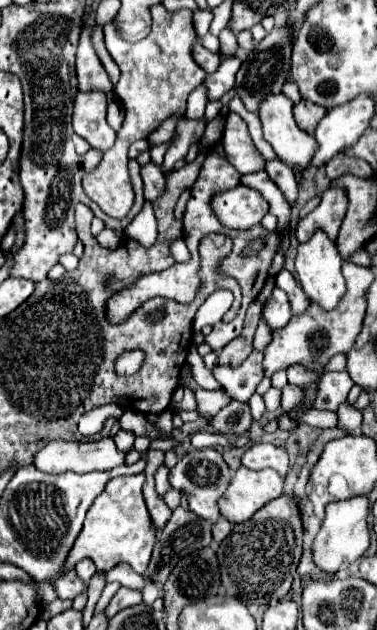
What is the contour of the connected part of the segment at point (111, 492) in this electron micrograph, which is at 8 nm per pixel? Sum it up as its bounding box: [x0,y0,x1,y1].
[59,474,155,574]

